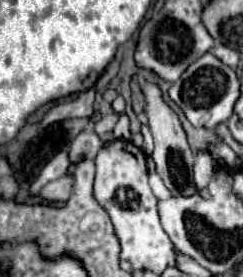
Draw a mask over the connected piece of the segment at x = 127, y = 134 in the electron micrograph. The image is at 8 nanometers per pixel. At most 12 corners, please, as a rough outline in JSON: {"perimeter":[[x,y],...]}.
{"perimeter":[[119,116],[113,133],[116,139],[131,139],[130,120]]}

